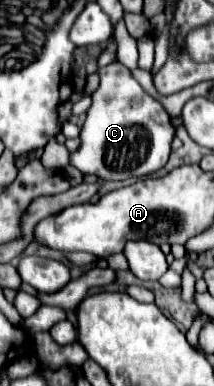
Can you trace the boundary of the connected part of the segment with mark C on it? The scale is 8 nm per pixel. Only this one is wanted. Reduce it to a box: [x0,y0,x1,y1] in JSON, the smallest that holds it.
[71,60,175,180]

